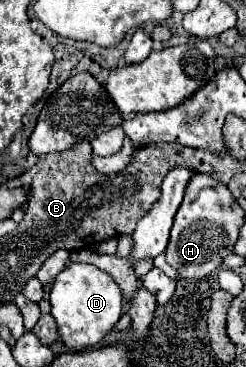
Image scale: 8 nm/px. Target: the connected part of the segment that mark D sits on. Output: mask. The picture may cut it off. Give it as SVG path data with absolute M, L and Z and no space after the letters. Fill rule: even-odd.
M71 263L67 269L63 269L63 273L59 273L59 277L55 277L49 301L59 337L73 351L83 351L97 345L115 327L123 313L123 293L113 277L99 267L85 263Z

